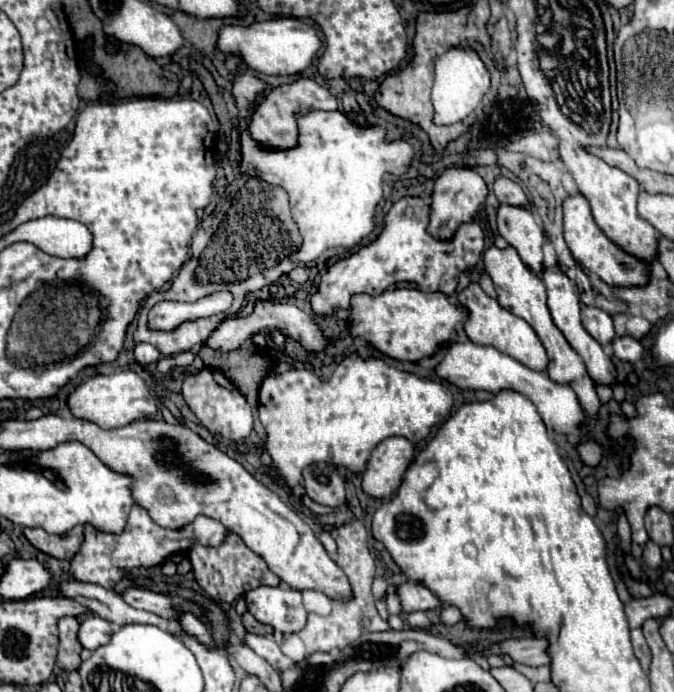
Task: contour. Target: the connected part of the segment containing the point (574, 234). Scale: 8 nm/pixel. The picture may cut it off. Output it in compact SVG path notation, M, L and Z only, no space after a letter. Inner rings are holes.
M577 193L577 195L569 195L563 201L563 225L565 225L565 241L567 247L571 249L573 257L583 263L591 273L595 273L599 279L603 279L607 285L645 285L647 283L647 275L643 273L647 263L627 255L625 251L621 251L615 243L611 243L605 233L595 225L593 215L591 215L591 207L589 201Z

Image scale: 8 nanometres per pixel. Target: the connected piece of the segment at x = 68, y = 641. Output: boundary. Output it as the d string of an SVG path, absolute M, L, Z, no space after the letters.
M63 617L59 621L59 655L57 655L57 665L65 671L75 671L81 665L79 653L81 653L81 643L77 641L77 629L79 621L75 617Z

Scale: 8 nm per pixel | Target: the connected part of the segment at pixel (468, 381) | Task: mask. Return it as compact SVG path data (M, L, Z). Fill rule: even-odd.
M471 341L467 343L447 343L445 345L445 357L437 365L435 373L457 385L459 389L483 389L489 393L497 393L501 389L513 389L521 395L525 395L533 405L537 407L541 419L545 425L553 427L557 433L579 433L583 423L583 411L579 407L579 401L571 387L559 385L547 377L547 373L537 373L515 361L513 357L497 351L495 347L483 347L475 345Z

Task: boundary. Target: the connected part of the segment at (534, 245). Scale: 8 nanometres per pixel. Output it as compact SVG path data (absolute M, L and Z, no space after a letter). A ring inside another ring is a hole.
M501 205L497 211L497 227L501 237L517 249L521 261L541 275L543 265L543 229L537 223L531 209L517 209L511 205Z

